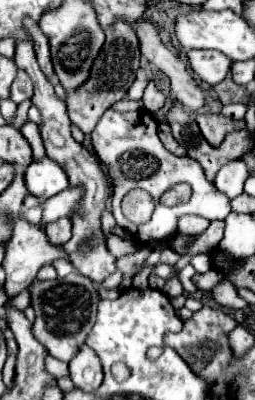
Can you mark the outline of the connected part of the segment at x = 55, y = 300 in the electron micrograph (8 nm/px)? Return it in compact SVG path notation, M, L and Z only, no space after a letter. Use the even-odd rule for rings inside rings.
M72 272L64 280L52 280L52 282L34 282L30 286L32 290L32 306L36 310L36 322L34 322L34 334L42 346L46 346L48 354L70 362L80 346L84 344L86 336L90 334L94 322L96 322L96 310L98 310L98 292L90 278Z

